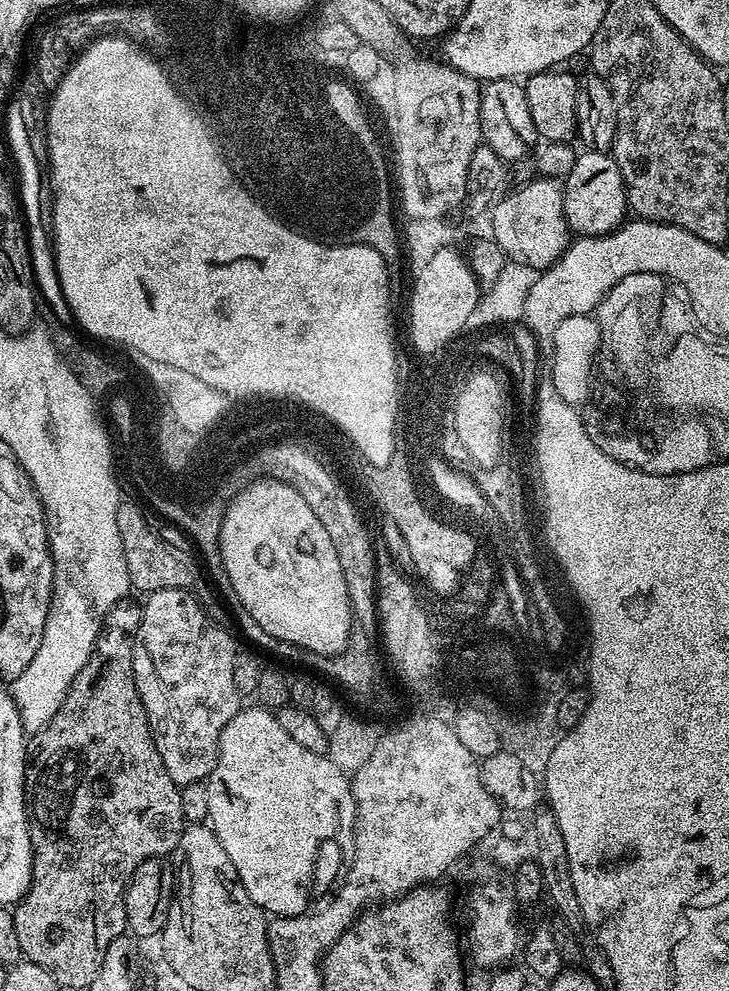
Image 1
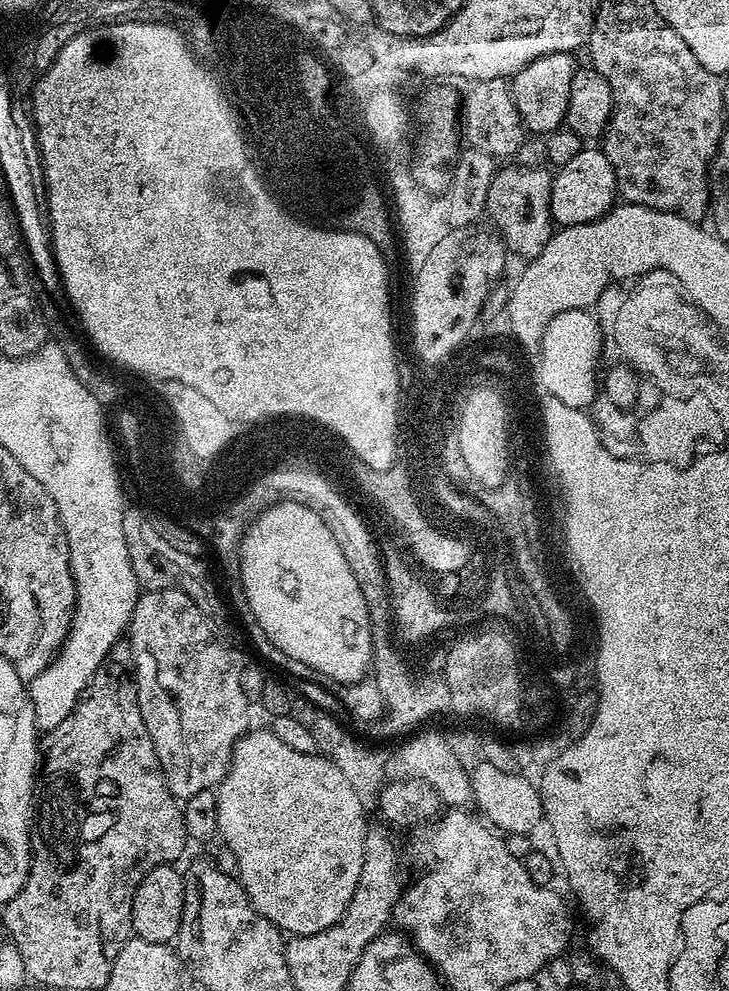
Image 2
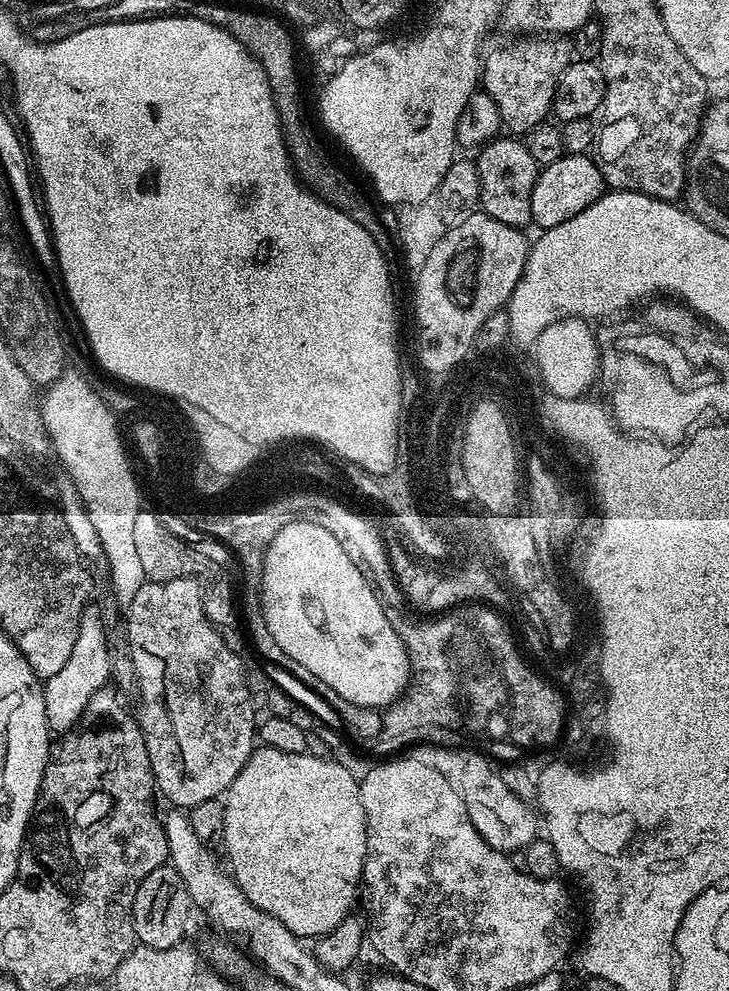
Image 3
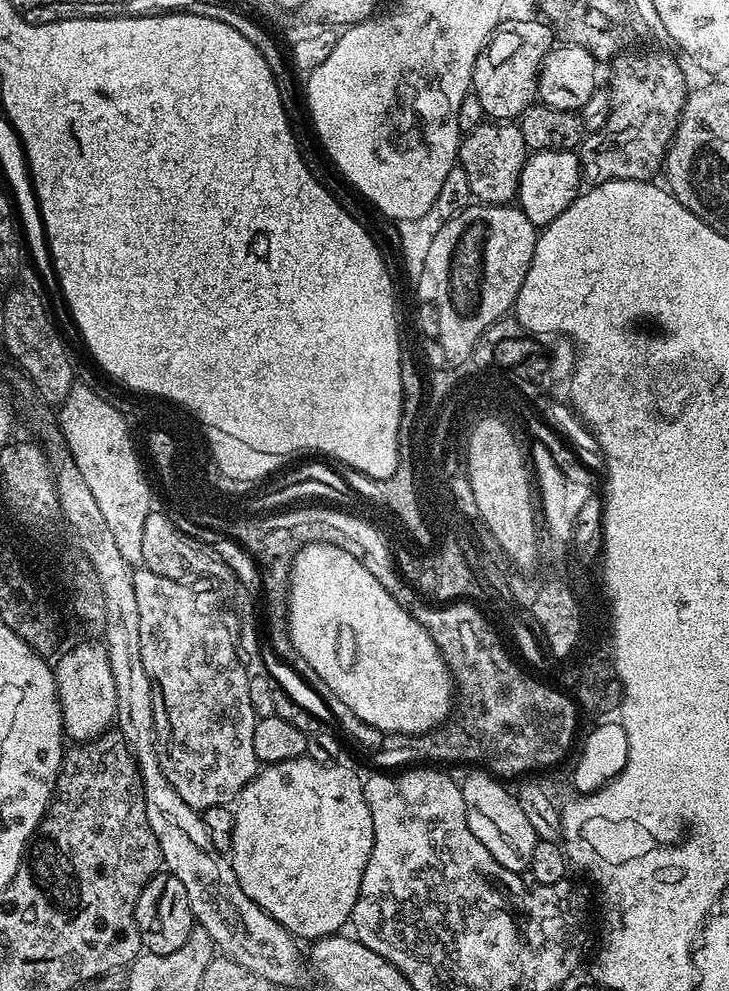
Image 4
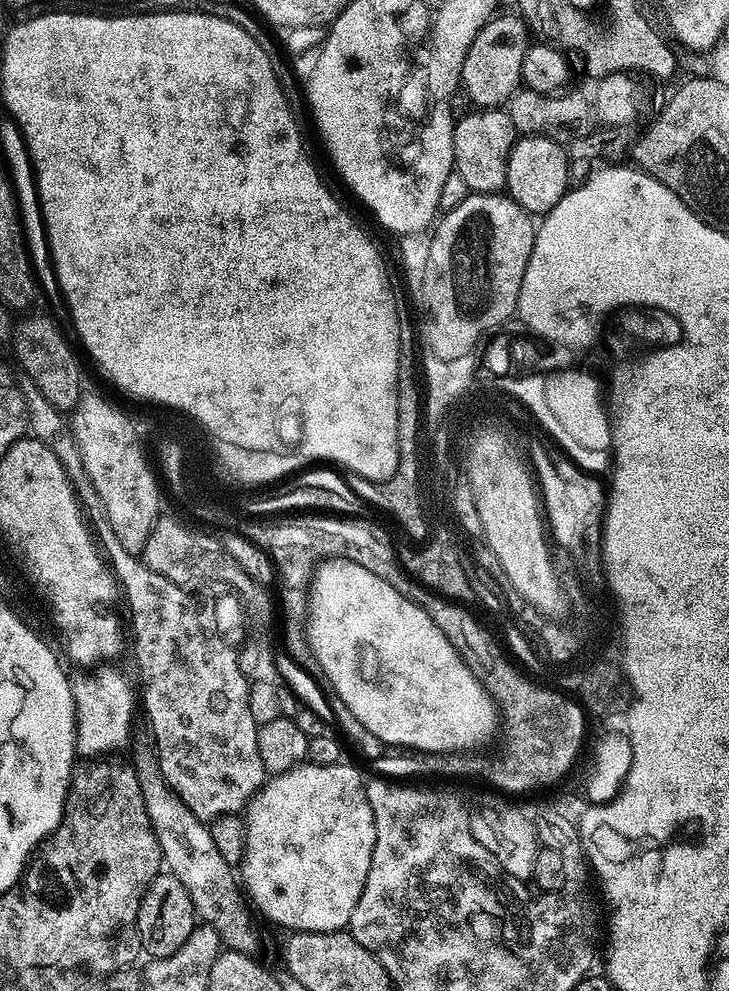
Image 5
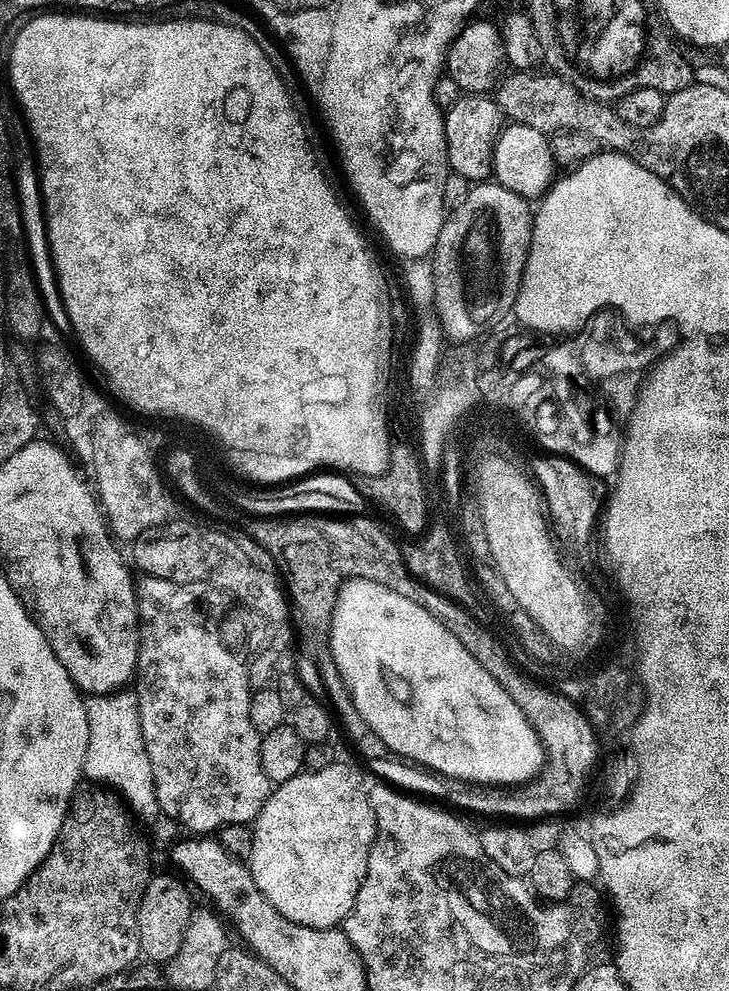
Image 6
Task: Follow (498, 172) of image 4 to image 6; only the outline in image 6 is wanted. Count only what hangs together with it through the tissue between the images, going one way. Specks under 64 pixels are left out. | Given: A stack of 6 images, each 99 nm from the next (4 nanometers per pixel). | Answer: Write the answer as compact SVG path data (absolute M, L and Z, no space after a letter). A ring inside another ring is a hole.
M460 95L444 112L444 137L449 169L462 174L462 178L470 182L487 181L492 176L492 155L501 127L502 113L491 95Z

